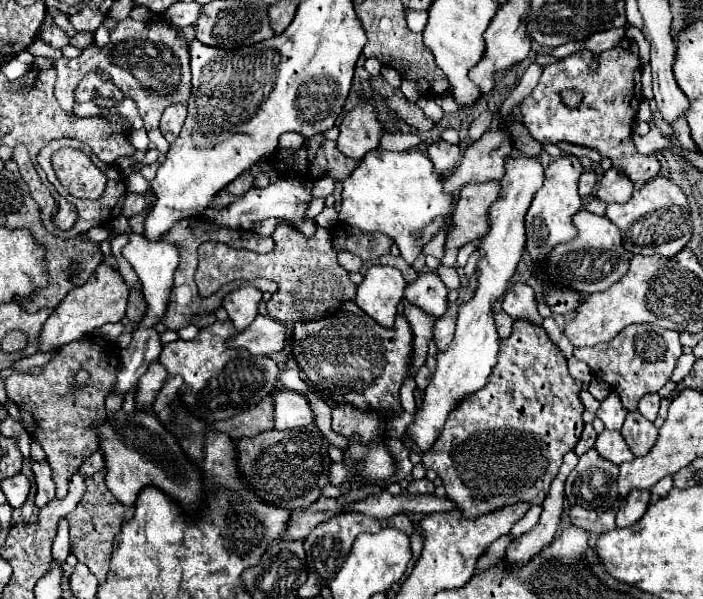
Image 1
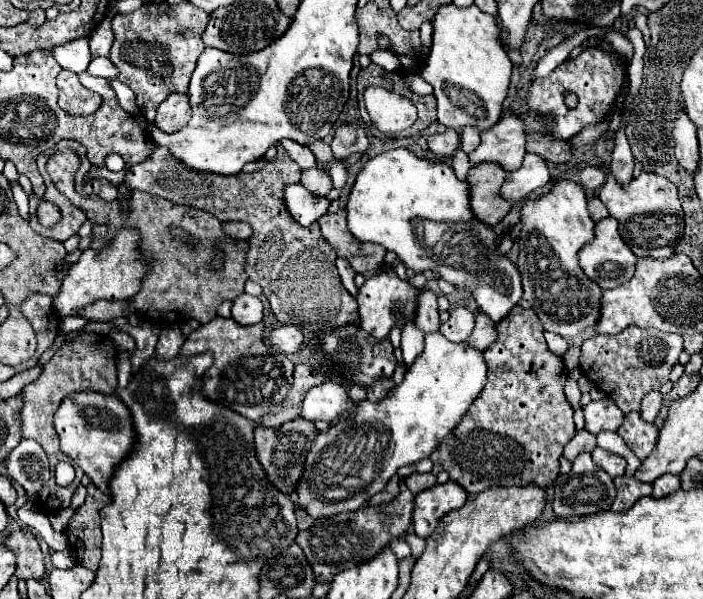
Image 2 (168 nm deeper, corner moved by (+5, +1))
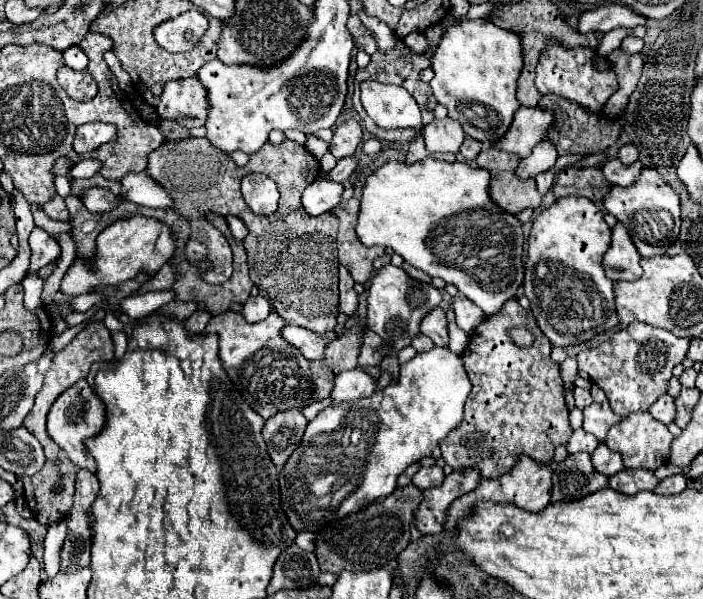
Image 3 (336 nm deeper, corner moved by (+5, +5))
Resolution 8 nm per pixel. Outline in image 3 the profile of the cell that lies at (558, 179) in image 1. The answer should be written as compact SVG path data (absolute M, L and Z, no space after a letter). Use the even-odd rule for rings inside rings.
M568 196L568 198L556 200L550 208L546 208L534 220L534 226L528 238L524 292L532 304L532 314L540 330L546 334L552 346L568 348L568 346L584 344L588 340L594 340L602 332L618 326L620 320L614 308L616 306L614 304L614 282L606 278L604 268L602 268L602 256L606 254L610 246L610 236L612 236L612 230L604 222L604 214L588 198Z

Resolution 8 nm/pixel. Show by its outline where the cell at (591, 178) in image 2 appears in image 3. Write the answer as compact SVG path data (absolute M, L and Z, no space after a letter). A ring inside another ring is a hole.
M612 158L602 166L602 172L612 186L630 186L632 182L636 182L642 168L644 166L640 160L634 162L632 166L624 166L624 162L620 162L618 158Z

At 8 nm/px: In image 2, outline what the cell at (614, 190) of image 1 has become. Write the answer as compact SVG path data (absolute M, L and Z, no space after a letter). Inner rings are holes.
M624 130L616 132L616 146L612 152L612 162L610 162L610 172L616 178L616 182L620 184L628 184L632 180L632 172L634 172L634 158L628 146L628 140L624 136Z

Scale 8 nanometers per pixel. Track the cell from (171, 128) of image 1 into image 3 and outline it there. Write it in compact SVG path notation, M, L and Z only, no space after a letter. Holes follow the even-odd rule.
M196 76L170 80L164 86L156 112L160 118L172 118L186 128L204 126L208 116L208 92Z

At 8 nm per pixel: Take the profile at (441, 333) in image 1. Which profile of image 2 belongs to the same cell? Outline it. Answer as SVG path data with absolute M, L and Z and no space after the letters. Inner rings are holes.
M458 306L450 312L450 320L440 324L440 334L444 334L452 342L462 342L464 336L460 336L460 334L470 336L472 328L474 328L474 314L468 308Z

